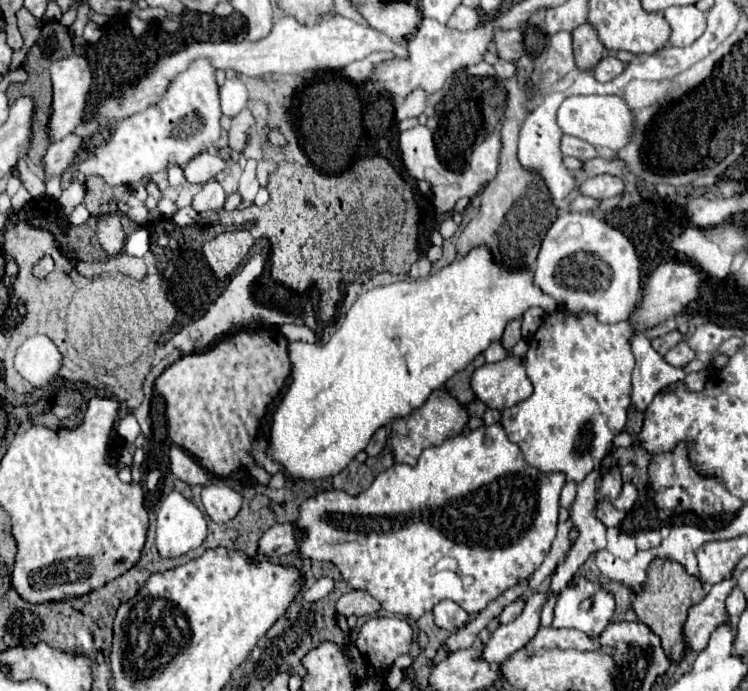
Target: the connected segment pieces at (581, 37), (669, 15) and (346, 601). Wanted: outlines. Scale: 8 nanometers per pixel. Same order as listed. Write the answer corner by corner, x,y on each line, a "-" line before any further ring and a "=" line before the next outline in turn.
590,22
578,26
572,32
574,38
574,58
576,58
576,66
582,70
592,70
592,66
604,58
606,48
604,44
598,40
598,34
594,30
594,26
=
670,6
664,10
664,18
670,24
670,46
690,46
706,30
706,14
696,6
=
352,590
340,596
340,600
336,602
336,616
372,616
380,610
380,604
376,600
372,600
372,596
368,596
368,592
360,592
360,590

